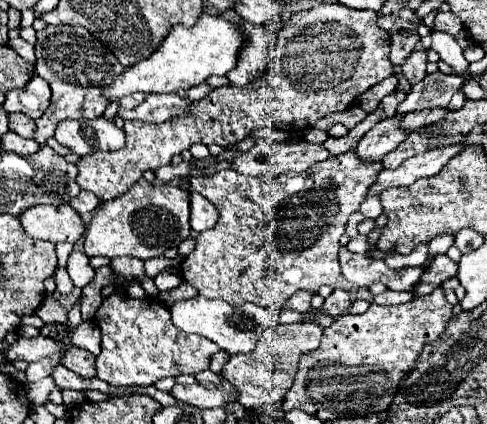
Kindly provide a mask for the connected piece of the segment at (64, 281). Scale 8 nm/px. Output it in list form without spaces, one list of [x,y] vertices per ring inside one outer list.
[[[56,268],[54,280],[56,280],[56,290],[60,294],[70,294],[70,290],[74,288],[74,284],[72,284],[72,280],[70,280],[70,276],[68,276],[68,272],[64,268]]]

